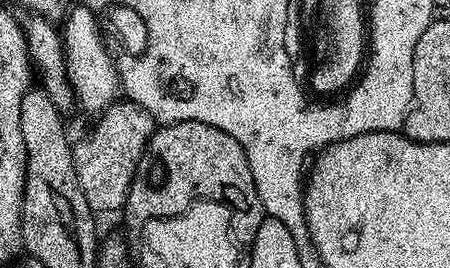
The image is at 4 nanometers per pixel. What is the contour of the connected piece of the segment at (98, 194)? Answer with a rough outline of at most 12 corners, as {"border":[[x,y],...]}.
{"border":[[112,102],[74,143],[89,208],[126,207],[157,123]]}

